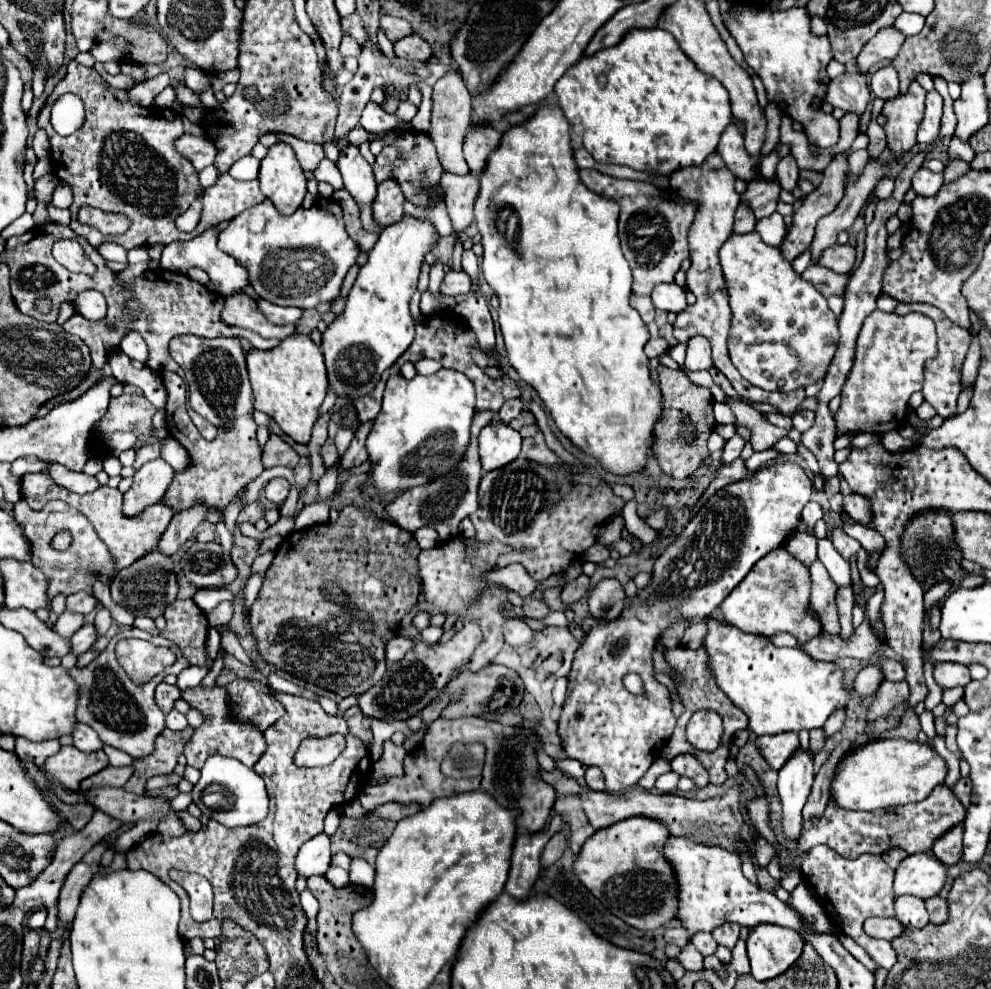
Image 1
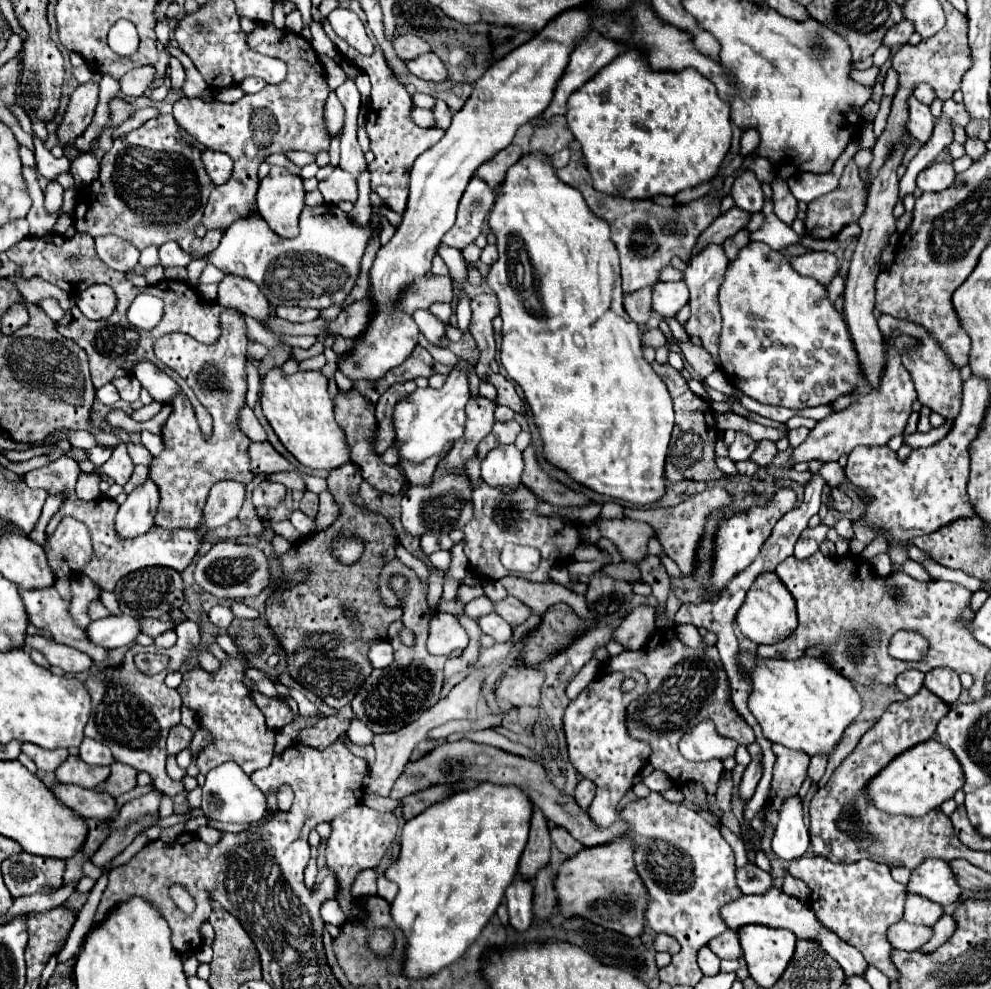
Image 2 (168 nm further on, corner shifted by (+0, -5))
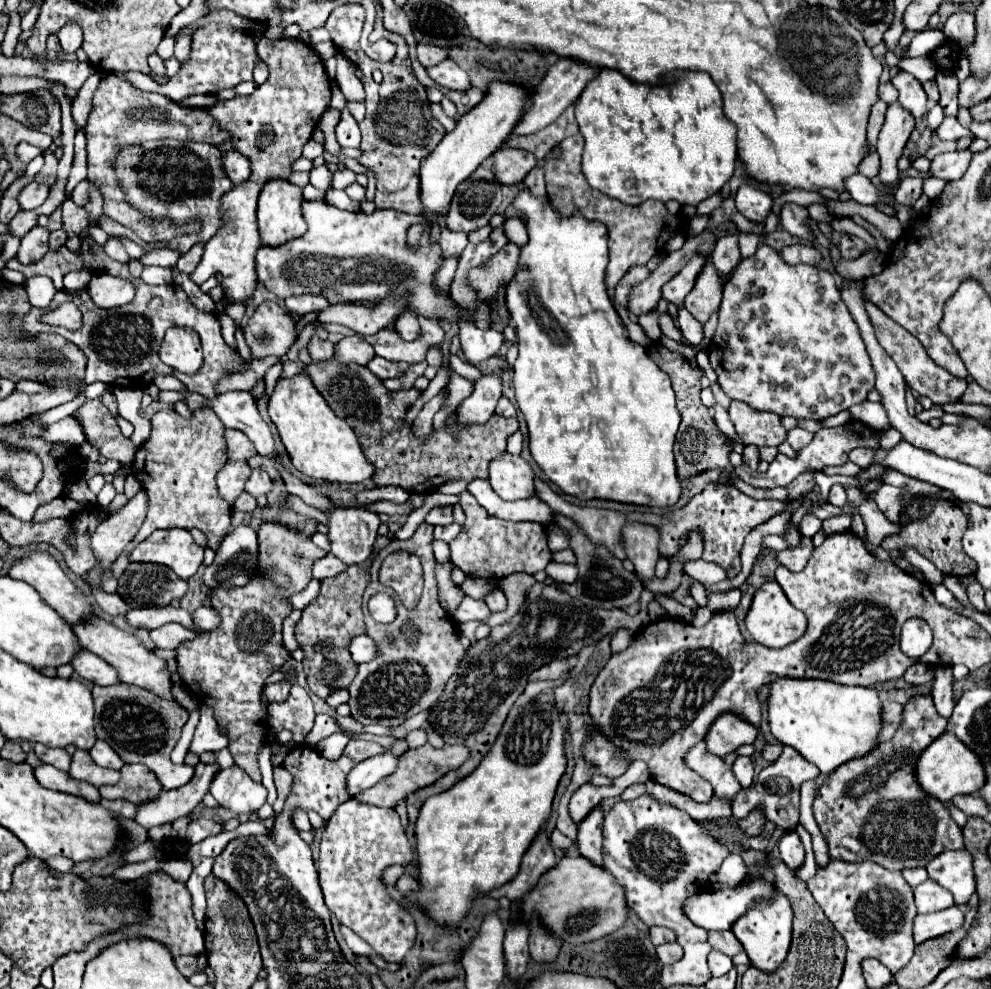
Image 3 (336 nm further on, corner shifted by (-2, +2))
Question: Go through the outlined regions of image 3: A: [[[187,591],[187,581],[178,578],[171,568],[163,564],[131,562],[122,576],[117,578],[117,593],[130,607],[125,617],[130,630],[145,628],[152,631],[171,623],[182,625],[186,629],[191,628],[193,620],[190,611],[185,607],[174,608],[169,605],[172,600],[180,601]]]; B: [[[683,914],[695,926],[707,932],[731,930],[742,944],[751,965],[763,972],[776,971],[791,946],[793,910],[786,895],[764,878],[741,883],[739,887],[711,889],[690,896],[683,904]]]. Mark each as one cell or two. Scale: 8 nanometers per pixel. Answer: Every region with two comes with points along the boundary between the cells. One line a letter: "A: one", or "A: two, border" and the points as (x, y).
A: two, border (168, 605), (149, 607), (130, 609)
B: two, border (775, 889), (768, 900), (760, 899), (731, 926), (731, 929)

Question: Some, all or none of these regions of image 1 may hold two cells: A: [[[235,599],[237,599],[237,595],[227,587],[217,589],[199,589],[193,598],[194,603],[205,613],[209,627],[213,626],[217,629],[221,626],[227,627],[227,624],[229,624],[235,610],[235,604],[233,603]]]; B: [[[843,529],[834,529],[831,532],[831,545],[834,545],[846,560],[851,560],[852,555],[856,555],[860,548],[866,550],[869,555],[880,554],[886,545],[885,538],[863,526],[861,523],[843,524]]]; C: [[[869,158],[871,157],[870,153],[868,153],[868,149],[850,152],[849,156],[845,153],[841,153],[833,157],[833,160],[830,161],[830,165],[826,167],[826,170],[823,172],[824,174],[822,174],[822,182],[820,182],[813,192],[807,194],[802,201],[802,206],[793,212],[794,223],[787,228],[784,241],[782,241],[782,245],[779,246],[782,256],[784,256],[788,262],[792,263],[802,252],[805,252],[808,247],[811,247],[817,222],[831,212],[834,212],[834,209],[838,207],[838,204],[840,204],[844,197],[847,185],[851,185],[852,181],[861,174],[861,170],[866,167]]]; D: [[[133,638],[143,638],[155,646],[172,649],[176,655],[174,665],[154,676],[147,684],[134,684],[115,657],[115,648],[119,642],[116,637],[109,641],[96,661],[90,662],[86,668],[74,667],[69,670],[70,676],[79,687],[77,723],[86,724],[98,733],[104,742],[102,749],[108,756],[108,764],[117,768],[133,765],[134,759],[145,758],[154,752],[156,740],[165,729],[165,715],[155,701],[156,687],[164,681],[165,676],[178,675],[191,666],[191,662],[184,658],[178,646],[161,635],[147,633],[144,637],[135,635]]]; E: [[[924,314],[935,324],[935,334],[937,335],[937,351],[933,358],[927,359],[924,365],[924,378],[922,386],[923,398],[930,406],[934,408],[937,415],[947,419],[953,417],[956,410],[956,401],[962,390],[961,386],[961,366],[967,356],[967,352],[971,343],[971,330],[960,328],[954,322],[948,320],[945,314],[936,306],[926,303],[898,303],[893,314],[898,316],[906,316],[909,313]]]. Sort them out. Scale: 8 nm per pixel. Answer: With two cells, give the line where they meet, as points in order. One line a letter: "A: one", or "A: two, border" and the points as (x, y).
A: two, border (232, 601), (220, 601), (210, 611), (205, 613)
B: two, border (843, 528), (853, 537), (862, 547)
C: two, border (847, 156), (849, 167), (847, 184)
D: two, border (104, 745), (112, 745), (118, 749), (123, 749), (133, 759)
E: one

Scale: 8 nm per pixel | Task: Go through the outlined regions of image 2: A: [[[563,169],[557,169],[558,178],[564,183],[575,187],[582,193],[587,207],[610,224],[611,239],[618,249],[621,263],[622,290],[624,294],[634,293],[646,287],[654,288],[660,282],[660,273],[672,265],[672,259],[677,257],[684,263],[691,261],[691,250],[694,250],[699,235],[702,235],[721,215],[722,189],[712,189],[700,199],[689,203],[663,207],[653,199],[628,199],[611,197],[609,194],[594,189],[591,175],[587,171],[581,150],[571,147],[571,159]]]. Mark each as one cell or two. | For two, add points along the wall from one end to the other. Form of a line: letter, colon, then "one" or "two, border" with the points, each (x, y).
A: one

